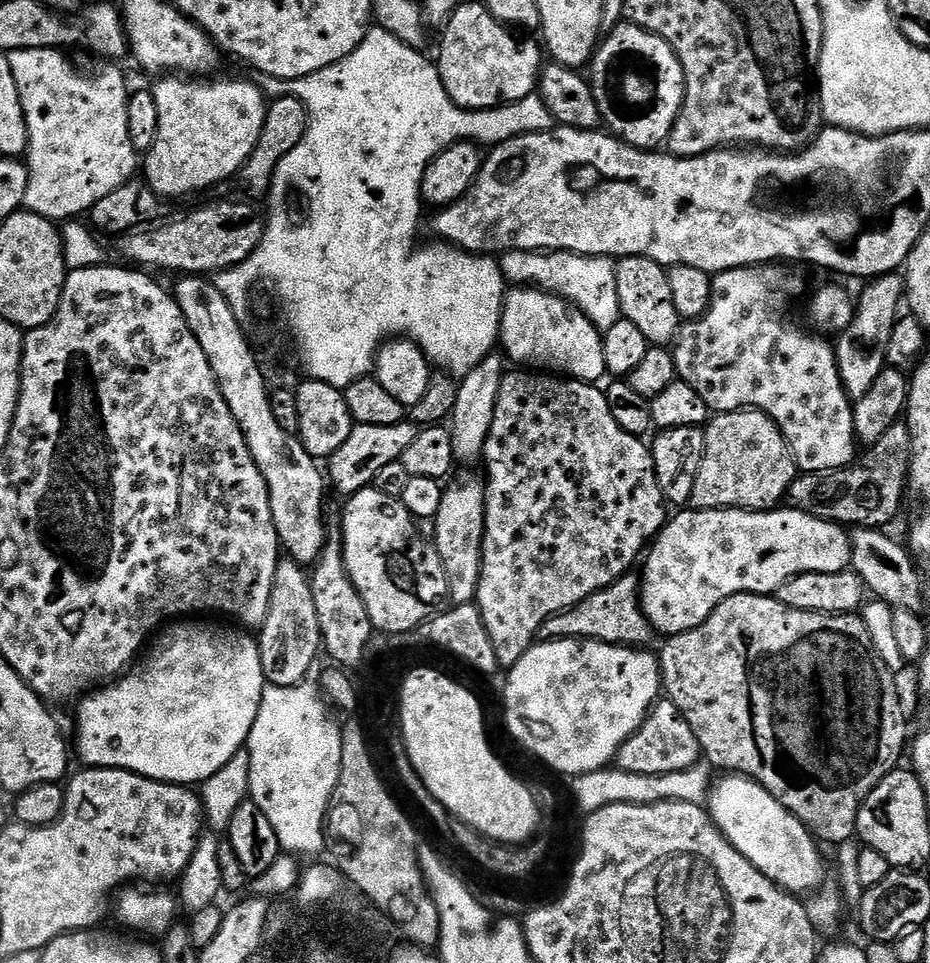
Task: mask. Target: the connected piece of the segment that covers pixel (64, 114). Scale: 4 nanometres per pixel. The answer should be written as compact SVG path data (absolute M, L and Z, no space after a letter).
M47 48L46 50L18 50L8 53L10 70L14 70L14 82L18 82L18 98L22 98L22 110L26 114L26 130L28 131L28 151L26 153L26 163L28 166L28 185L24 195L23 207L29 212L38 214L42 218L53 222L72 222L83 214L91 213L92 207L106 194L114 194L118 186L122 186L126 181L133 179L138 172L138 154L130 142L130 130L126 127L126 106L130 95L130 87L124 81L124 76L119 72L119 67L108 66L105 72L100 72L97 76L87 76L84 72L79 72L70 61L64 57L65 53L58 48Z

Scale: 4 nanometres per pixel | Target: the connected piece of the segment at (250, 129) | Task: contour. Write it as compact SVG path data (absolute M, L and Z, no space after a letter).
M168 74L160 80L156 85L150 88L154 103L158 106L158 134L154 138L154 146L143 157L142 160L142 176L146 183L149 184L157 196L167 198L167 196L188 196L191 192L200 192L203 188L212 188L215 184L220 184L223 180L228 180L237 175L240 167L248 161L250 154L254 150L254 146L258 142L258 138L262 134L262 126L264 119L268 113L269 101L266 99L265 93L262 91L259 83L251 84L248 80L212 80L216 78L185 78L180 74Z

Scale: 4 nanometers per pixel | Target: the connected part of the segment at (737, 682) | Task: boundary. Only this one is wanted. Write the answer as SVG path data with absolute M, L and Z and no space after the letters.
M743 592L723 600L710 614L710 618L702 622L702 626L677 636L669 636L663 643L664 649L658 652L663 691L667 699L672 700L678 710L682 710L686 722L690 722L690 730L694 730L694 738L698 738L703 759L721 773L756 780L782 807L796 815L817 841L825 840L831 846L837 846L853 839L857 835L856 823L862 802L870 790L874 790L874 786L886 778L886 774L897 771L899 764L896 763L903 752L905 755L910 740L908 724L904 721L904 708L900 705L900 692L896 689L897 677L880 661L872 647L863 615L794 610L777 600L775 595L756 596L752 592Z

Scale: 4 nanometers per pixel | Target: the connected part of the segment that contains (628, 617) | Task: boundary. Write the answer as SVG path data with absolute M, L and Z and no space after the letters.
M629 574L616 580L610 586L588 596L580 604L552 616L540 628L539 639L545 640L601 640L604 644L623 644L625 648L640 648L654 636L654 629L648 623L640 608L640 581Z

